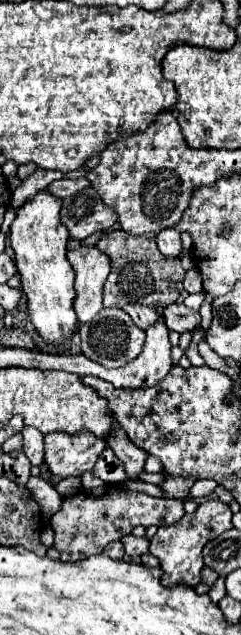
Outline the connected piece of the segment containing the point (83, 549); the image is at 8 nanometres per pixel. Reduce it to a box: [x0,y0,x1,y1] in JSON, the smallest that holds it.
[50,486,184,562]

